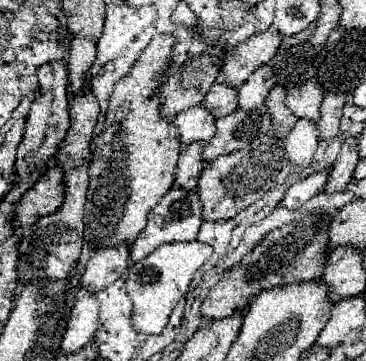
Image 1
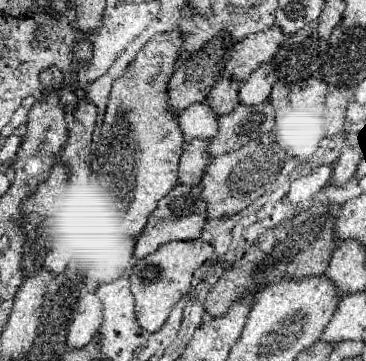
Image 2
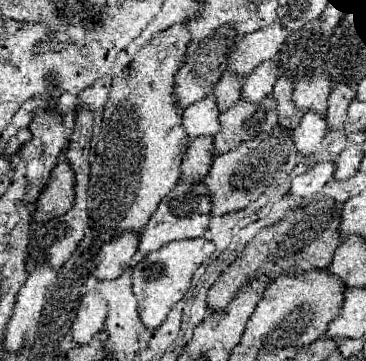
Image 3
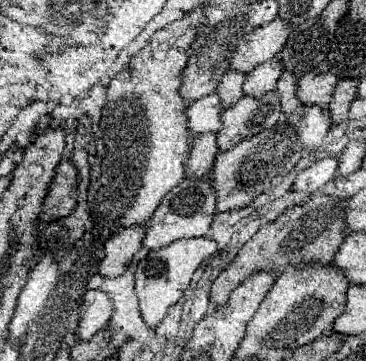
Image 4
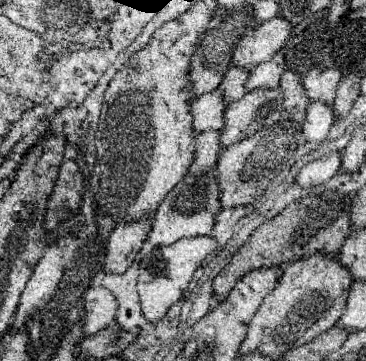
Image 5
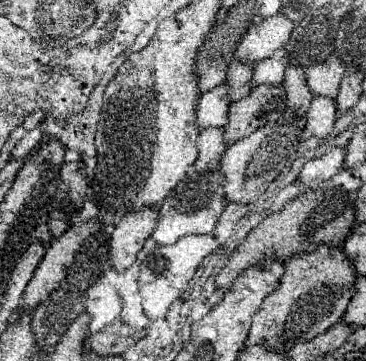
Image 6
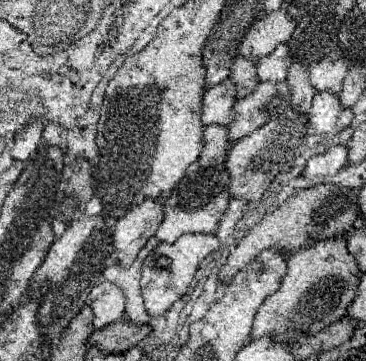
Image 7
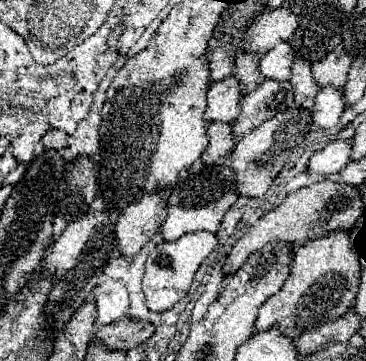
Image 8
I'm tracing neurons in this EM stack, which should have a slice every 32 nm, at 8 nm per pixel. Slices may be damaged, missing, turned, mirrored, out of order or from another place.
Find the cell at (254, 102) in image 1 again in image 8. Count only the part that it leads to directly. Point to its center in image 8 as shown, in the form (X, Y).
(276, 65)

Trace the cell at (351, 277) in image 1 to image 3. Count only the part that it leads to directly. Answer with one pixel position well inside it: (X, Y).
(351, 265)

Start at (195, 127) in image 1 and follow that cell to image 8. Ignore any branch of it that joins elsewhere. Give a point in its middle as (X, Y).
(223, 99)

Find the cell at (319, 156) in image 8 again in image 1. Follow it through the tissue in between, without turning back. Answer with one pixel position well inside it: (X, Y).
(301, 193)

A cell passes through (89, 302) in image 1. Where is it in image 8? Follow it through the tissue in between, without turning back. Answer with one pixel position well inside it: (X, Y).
(112, 299)

